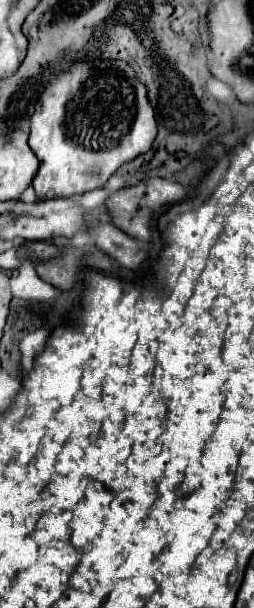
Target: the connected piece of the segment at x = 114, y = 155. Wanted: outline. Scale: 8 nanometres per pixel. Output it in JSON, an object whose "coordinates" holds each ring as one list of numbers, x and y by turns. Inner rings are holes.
{"coordinates":[[95,62,93,66,91,64,73,64,63,76,57,76,49,86,47,86,47,92,43,92,43,96,39,98,37,106,35,106,35,114,31,116,31,134,29,134,29,146,31,150,35,152,37,160,39,160,39,170,37,170,37,176,33,180,33,188,35,188,35,194,37,194,37,200,47,200,47,192,49,194,55,194,57,198,69,198,69,196,75,196,75,194,85,194,85,192,91,192,95,188,103,188,107,184,107,180,115,174,115,170,131,160,135,160,139,154,147,152,151,148,151,142,155,138,155,132,157,132,157,124,155,124,155,112,151,108,151,104,147,102,147,90,145,86,135,78,135,72,129,64,125,62]]}

